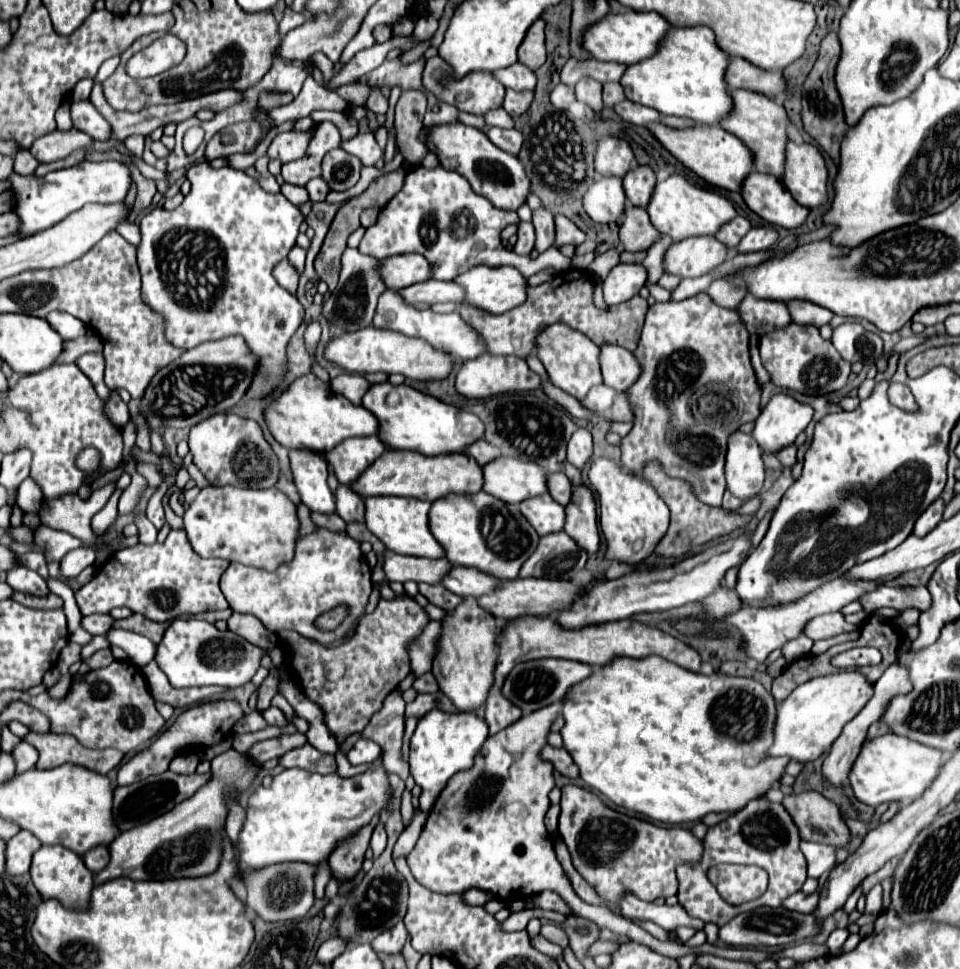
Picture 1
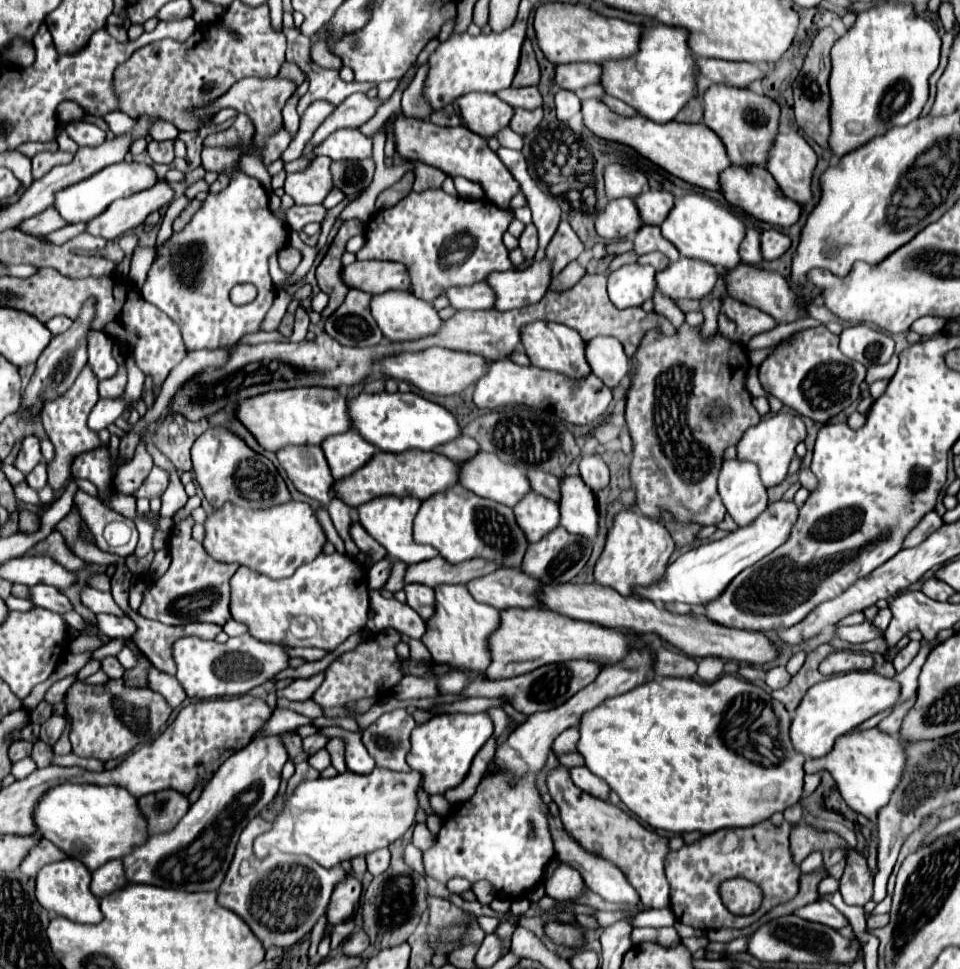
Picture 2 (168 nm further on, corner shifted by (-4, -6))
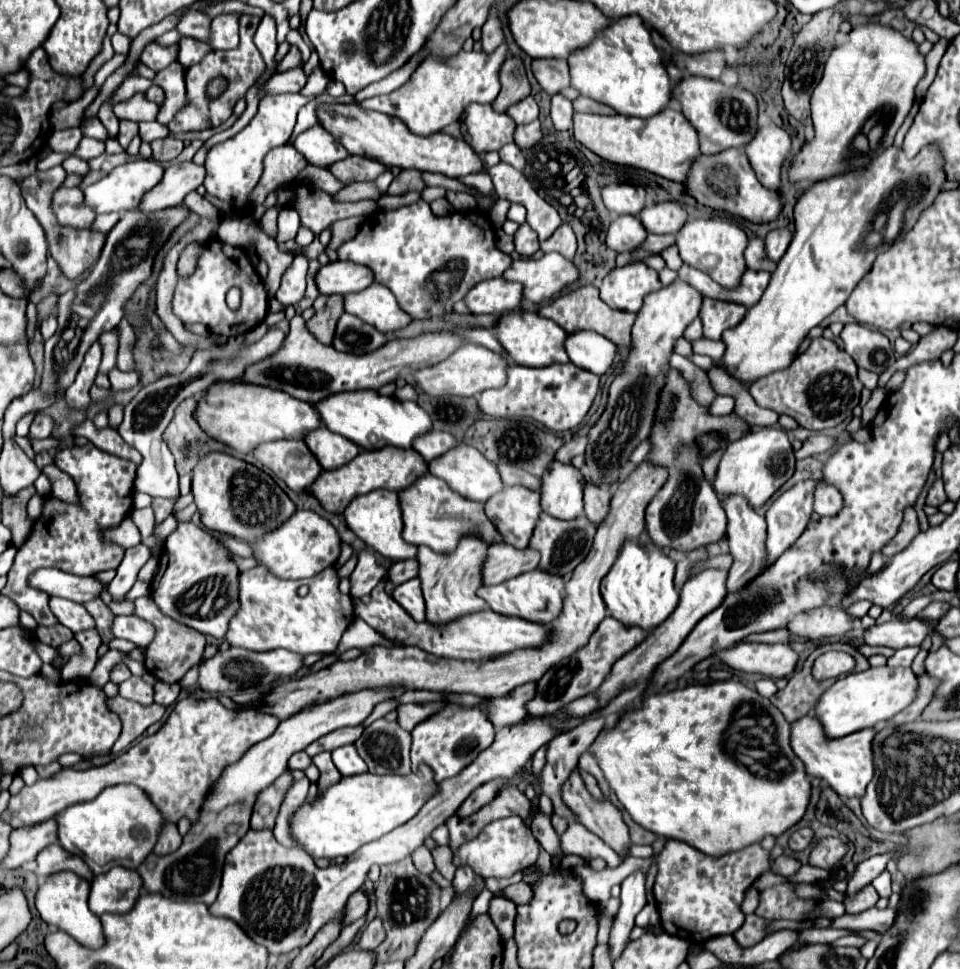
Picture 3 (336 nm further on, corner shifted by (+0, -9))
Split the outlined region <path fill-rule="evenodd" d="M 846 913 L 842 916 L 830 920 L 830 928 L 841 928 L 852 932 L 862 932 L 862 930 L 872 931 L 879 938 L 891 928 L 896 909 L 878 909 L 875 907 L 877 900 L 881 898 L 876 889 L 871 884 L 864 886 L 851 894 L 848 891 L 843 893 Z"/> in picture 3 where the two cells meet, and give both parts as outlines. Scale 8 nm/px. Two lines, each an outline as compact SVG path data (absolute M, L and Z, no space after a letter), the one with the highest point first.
M871 884L864 886L855 894L845 891L843 897L844 900L842 902L844 903L846 913L849 914L859 914L864 910L868 910L868 908L875 907L877 900L881 898Z
M868 908L859 914L844 913L842 916L830 920L830 928L841 928L852 932L862 932L862 930L872 931L879 938L891 928L896 916L896 909Z

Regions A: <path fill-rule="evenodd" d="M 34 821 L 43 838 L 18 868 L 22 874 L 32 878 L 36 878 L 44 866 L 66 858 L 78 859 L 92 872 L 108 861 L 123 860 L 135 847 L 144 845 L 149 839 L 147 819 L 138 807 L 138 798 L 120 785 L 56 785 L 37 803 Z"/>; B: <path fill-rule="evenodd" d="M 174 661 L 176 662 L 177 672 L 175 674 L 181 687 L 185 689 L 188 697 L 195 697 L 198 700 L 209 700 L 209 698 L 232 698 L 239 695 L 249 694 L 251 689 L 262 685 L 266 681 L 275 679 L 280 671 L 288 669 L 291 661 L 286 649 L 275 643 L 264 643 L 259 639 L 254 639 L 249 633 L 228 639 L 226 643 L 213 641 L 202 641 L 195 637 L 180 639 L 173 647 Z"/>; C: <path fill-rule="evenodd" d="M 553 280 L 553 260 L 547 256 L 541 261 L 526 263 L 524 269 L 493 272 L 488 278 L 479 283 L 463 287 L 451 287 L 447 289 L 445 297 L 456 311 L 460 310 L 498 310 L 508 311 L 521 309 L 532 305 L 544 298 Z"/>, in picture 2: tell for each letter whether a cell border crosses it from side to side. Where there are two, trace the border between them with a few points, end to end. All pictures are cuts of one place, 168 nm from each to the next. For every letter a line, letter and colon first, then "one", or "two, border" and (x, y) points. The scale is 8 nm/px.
A: two, border (43, 838), (48, 838), (68, 857)
B: one
C: two, border (485, 279), (485, 282), (495, 292), (496, 309)

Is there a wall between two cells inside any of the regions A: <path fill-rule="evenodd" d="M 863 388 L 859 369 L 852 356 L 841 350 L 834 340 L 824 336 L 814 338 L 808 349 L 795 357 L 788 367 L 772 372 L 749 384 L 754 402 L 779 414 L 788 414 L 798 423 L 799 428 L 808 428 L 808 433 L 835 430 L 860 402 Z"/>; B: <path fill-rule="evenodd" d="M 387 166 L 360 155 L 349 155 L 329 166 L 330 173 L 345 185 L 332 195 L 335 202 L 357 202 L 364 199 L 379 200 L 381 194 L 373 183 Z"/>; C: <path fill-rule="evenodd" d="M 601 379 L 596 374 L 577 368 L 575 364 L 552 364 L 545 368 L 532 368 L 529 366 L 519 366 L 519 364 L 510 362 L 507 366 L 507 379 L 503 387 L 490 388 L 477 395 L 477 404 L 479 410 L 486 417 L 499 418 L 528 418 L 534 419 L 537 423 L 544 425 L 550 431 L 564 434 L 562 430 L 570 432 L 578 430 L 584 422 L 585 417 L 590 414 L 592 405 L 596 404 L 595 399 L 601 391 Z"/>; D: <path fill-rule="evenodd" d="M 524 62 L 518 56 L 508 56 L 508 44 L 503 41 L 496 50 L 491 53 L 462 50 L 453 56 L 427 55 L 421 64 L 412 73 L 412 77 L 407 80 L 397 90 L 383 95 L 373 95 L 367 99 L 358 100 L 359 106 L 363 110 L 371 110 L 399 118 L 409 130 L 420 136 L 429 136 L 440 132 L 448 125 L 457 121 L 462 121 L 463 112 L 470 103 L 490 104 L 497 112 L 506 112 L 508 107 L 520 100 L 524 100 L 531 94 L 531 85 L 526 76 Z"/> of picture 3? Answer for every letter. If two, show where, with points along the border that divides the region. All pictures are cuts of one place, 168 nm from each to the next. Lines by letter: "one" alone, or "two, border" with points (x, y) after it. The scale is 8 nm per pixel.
A: one
B: two, border (373, 181), (355, 181), (345, 185)
C: one
D: two, border (507, 55), (499, 68), (500, 88), (491, 104)

